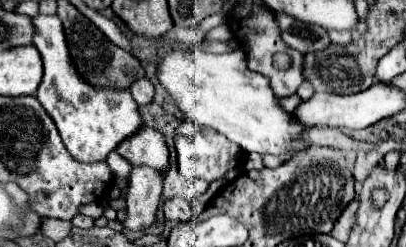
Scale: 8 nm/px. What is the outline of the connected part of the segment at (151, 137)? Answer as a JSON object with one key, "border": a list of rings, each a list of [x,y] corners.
{"border":[[[143,125],[133,137],[123,141],[117,147],[117,153],[121,157],[125,157],[133,167],[143,165],[143,167],[151,167],[163,175],[167,173],[169,151],[165,145],[165,137],[147,125]]]}

